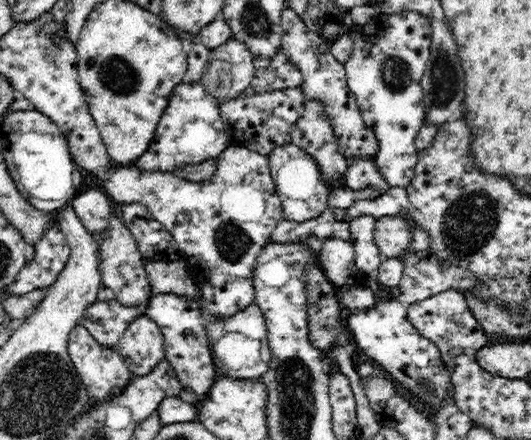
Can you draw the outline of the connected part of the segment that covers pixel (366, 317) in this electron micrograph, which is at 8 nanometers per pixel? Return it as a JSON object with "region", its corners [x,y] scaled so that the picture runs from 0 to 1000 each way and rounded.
{"region":[[[748,677],[714,682],[699,700],[655,707],[650,714],[650,734],[665,764],[665,777],[674,786],[674,798],[738,859],[750,873],[763,909],[770,909],[812,959],[819,957],[834,914],[859,918],[847,839],[834,823],[832,802],[819,780],[793,764],[766,723],[766,691],[751,686]]]}

